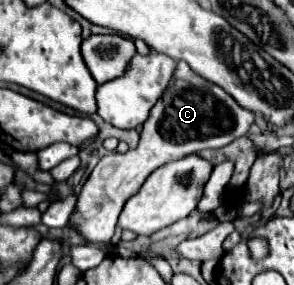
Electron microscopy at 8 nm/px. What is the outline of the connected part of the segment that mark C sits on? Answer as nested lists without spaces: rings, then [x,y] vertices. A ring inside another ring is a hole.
[[[178,61],[176,75],[172,75],[168,91],[164,91],[144,123],[138,147],[126,151],[124,155],[116,155],[116,151],[112,151],[104,155],[92,169],[70,215],[72,229],[76,229],[76,233],[88,243],[108,243],[114,235],[114,227],[124,203],[140,189],[154,169],[194,151],[220,149],[246,135],[252,123],[254,115],[242,109],[224,89],[196,75],[188,63]]]

